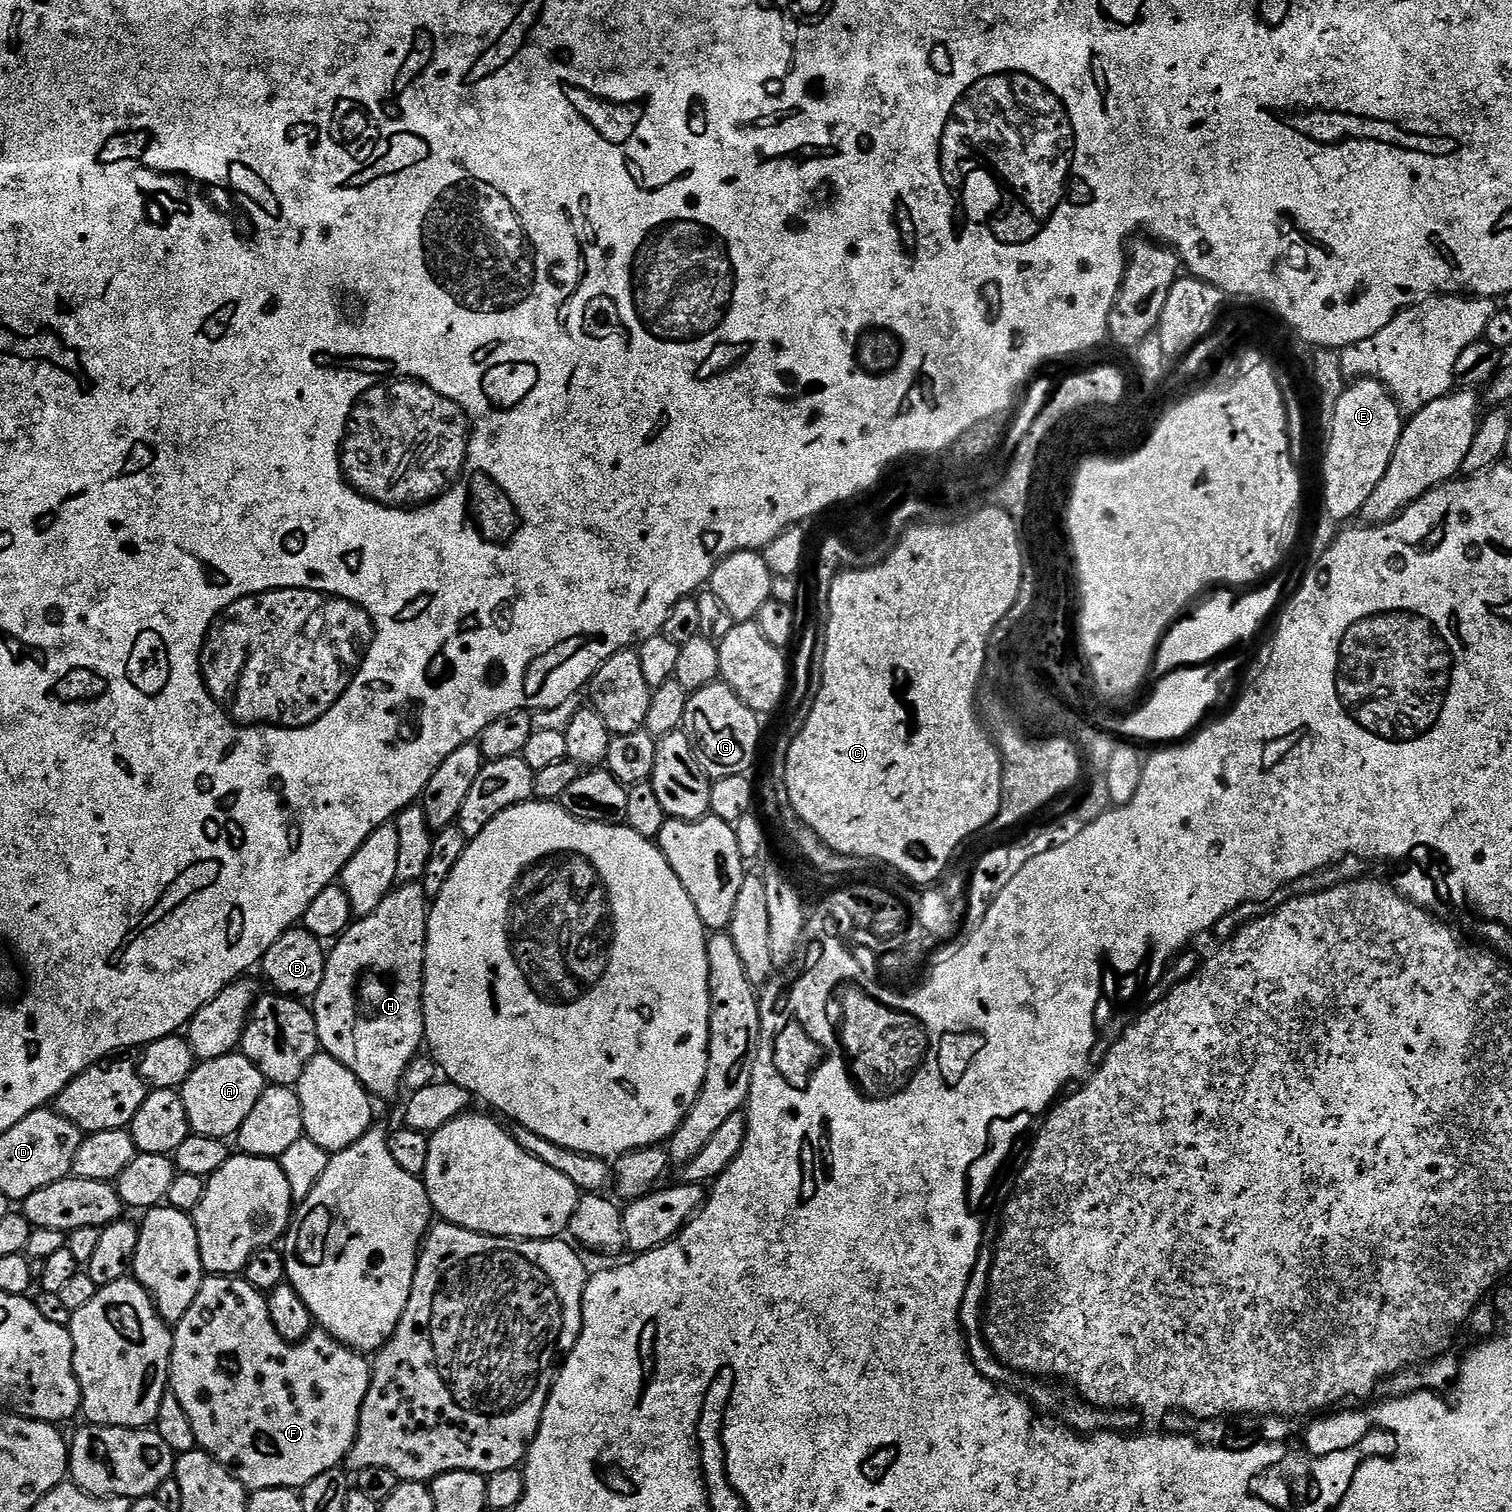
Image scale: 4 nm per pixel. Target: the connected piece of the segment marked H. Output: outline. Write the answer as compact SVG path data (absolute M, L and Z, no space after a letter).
M423 883L401 884L392 889L382 902L368 916L361 916L348 925L348 929L341 934L339 940L331 945L327 953L326 974L322 974L322 986L318 986L316 995L311 997L310 1007L316 1025L320 1047L327 1055L333 1056L342 1066L346 1066L362 1082L362 1086L373 1097L388 1100L396 1091L401 1091L402 1081L410 1062L415 1056L421 1055L424 1039L424 947L428 941L428 914L430 911L430 898L424 893Z

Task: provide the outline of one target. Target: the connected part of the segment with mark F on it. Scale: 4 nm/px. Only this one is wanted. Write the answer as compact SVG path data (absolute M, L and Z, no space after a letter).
M236 1274L205 1275L202 1286L198 1290L198 1298L194 1298L194 1306L186 1310L186 1314L175 1325L172 1333L172 1367L170 1369L170 1391L182 1402L182 1410L186 1410L186 1418L190 1418L190 1426L194 1426L194 1438L203 1451L208 1452L218 1462L231 1468L244 1483L244 1487L257 1492L267 1488L294 1488L302 1490L318 1474L331 1468L341 1467L347 1461L348 1451L354 1446L358 1434L358 1422L362 1402L366 1398L366 1390L370 1390L372 1381L372 1365L365 1353L339 1344L330 1333L314 1330L305 1340L297 1344L286 1342L278 1330L274 1330L274 1322L270 1322L270 1310L265 1293L254 1290L250 1282L246 1282Z

